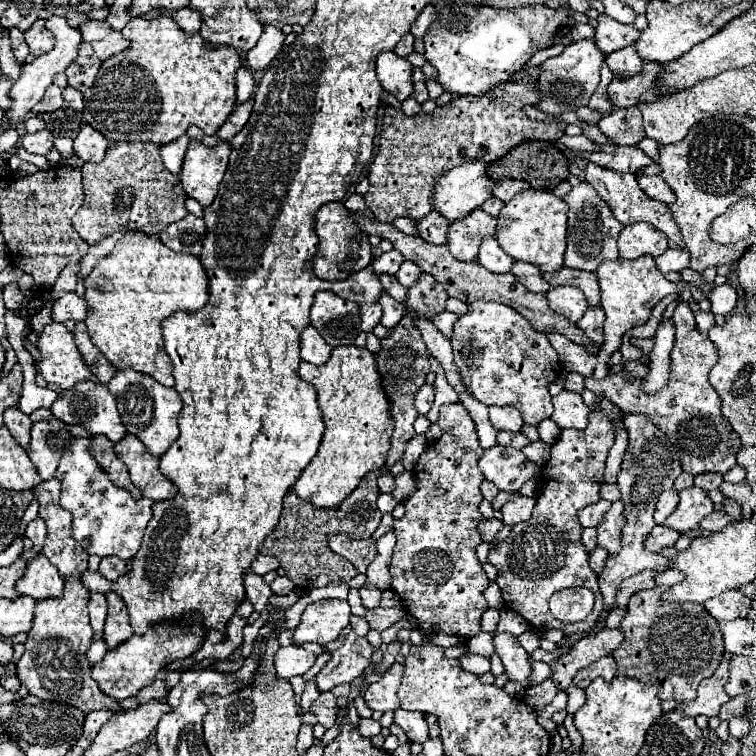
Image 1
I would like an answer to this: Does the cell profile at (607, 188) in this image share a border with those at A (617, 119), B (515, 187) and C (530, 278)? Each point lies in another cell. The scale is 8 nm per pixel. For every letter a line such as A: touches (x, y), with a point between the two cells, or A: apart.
A: apart
B: apart
C: apart

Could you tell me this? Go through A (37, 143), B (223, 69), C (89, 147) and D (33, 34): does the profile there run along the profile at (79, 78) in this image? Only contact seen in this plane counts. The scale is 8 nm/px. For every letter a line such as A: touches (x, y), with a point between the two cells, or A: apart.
A: apart
B: touches (94, 79)
C: apart
D: apart

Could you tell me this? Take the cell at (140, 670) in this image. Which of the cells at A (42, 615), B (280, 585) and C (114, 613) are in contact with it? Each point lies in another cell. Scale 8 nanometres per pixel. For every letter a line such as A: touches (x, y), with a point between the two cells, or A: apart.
A: touches (98, 686)
B: apart
C: touches (121, 642)

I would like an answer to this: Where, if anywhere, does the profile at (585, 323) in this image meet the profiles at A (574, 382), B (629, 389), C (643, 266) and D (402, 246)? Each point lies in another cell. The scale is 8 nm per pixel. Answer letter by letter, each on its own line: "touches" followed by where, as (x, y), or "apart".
A: apart
B: apart
C: touches (603, 325)
D: touches (586, 337)

